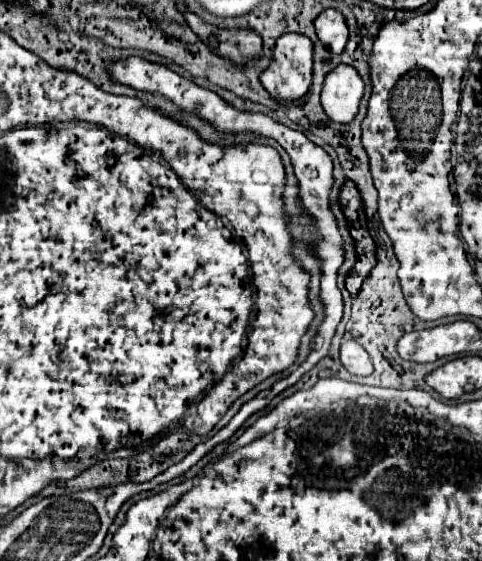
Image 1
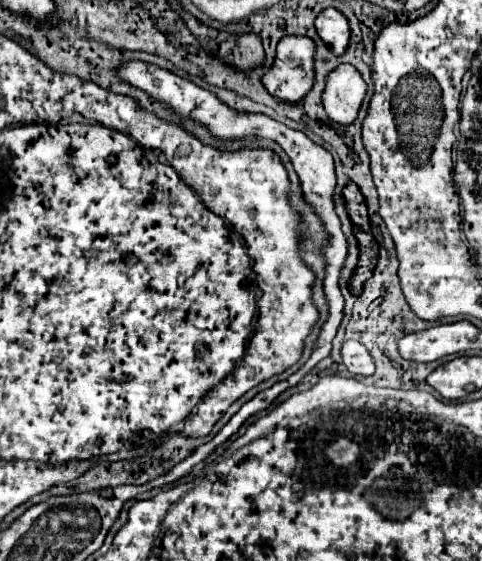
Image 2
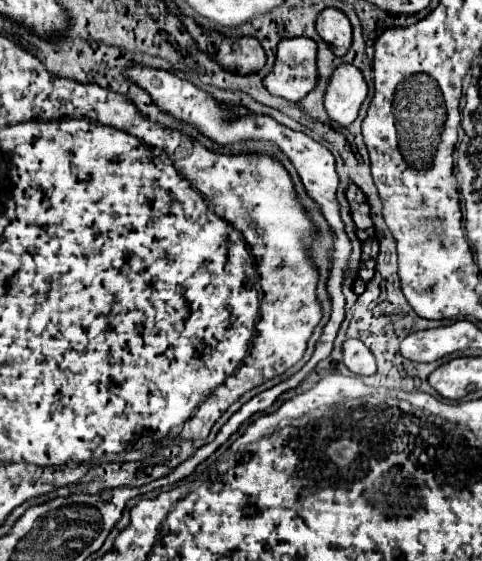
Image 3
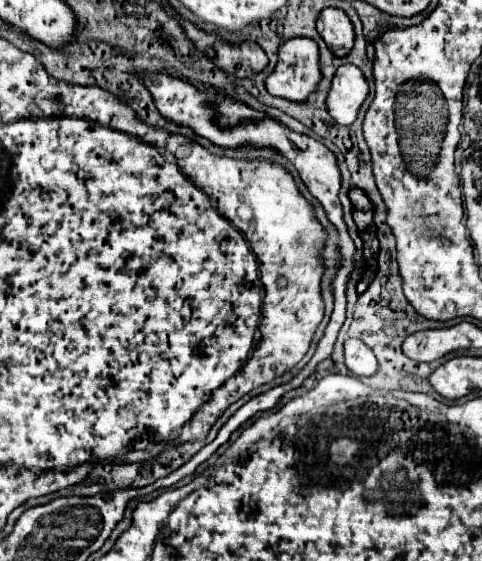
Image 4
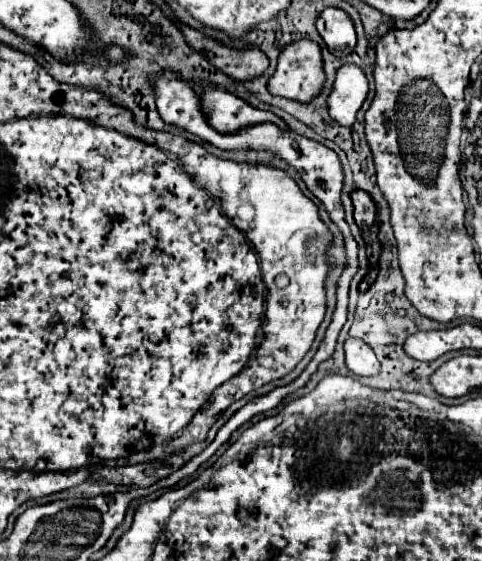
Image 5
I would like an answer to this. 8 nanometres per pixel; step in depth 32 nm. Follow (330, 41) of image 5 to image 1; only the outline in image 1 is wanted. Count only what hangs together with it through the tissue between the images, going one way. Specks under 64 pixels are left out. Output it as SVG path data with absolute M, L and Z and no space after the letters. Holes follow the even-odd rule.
M324 10L316 20L316 36L322 40L322 46L332 54L340 54L348 42L348 26L344 16L338 10Z

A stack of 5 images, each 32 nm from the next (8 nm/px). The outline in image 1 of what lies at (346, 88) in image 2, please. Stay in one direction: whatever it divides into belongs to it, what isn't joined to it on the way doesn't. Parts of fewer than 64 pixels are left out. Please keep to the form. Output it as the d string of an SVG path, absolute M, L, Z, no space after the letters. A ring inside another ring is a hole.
M340 64L324 80L322 108L330 120L348 124L354 120L358 112L362 94L364 94L364 82L360 74L352 66Z

